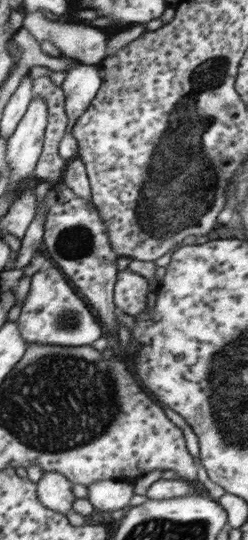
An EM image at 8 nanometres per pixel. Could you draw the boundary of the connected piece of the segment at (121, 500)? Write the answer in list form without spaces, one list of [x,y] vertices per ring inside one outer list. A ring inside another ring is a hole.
[[[104,479],[87,486],[87,500],[94,512],[109,515],[115,509],[126,509],[132,497],[133,487],[129,481]]]

